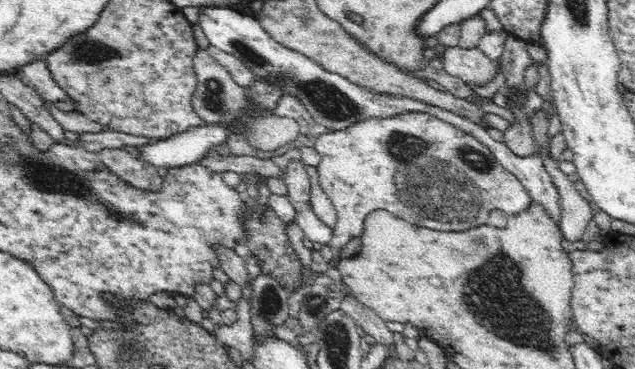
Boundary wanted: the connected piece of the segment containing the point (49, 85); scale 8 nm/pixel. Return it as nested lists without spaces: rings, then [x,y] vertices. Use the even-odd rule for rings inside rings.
[[[37,59],[29,64],[25,64],[16,74],[22,82],[25,82],[33,91],[36,91],[39,97],[45,101],[52,103],[57,101],[72,102],[75,105],[75,111],[79,111],[74,99],[69,97],[65,91],[58,86],[47,64],[43,61]]]

